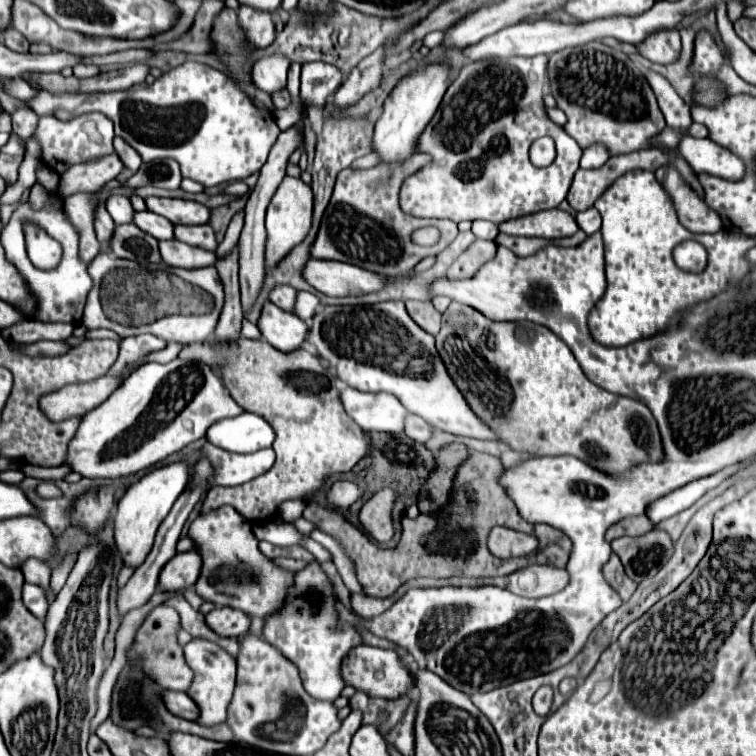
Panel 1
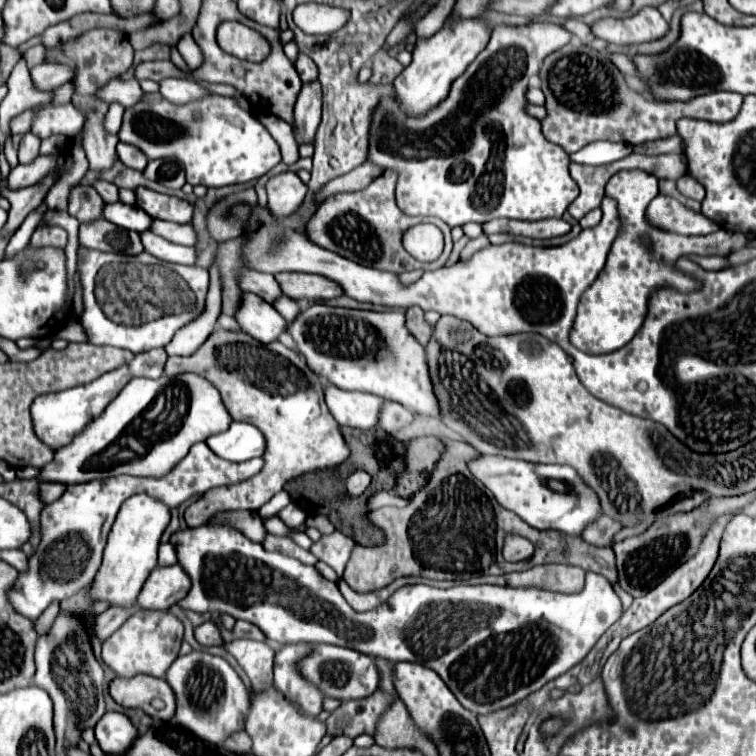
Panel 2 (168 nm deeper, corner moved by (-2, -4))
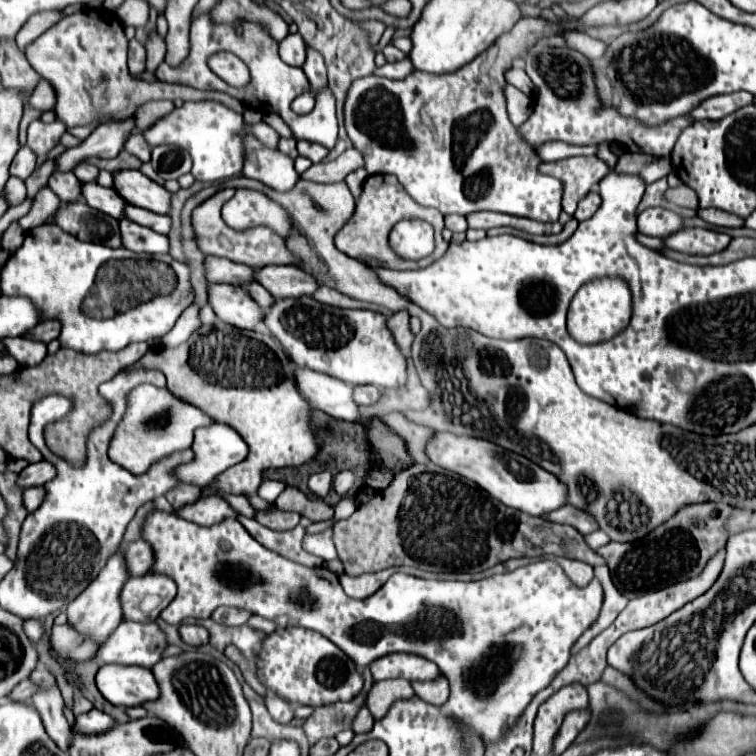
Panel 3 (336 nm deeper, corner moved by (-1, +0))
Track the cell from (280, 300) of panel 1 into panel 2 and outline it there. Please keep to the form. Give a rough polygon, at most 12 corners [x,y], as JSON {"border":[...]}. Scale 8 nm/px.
{"border":[[244,271],[240,287],[274,303],[280,293],[274,275]]}

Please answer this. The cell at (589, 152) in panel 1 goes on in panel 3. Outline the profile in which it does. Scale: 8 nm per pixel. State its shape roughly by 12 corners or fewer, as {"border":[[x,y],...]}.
{"border":[[561,141],[535,147],[543,161],[593,155],[597,147],[575,147]]}

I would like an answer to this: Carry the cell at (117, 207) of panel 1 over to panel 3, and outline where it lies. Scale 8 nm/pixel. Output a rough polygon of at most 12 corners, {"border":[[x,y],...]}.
{"border":[[81,163],[73,169],[81,183],[95,181],[99,169],[95,165]]}

